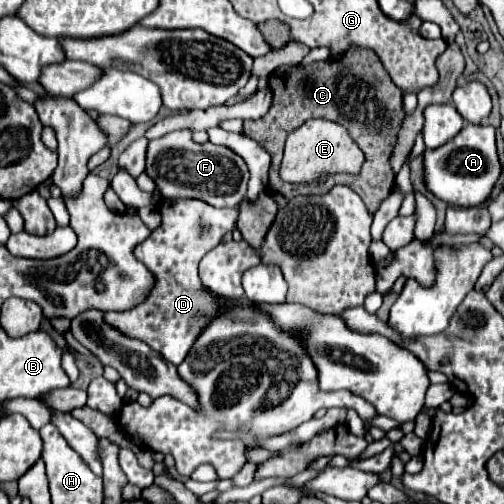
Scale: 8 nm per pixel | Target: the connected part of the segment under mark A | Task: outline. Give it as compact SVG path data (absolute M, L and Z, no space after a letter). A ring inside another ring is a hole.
M466 124L454 140L436 150L424 152L424 178L428 190L432 190L440 200L454 206L472 208L484 204L490 198L500 174L502 174L502 164L496 150L494 126Z

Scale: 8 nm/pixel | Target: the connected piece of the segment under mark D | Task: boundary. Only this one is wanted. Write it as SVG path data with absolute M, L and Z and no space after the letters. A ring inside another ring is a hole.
M160 196L158 212L162 216L160 226L150 232L150 238L134 248L134 256L154 274L154 288L134 308L124 312L106 312L104 318L124 334L144 340L152 350L178 366L190 352L190 346L198 340L198 334L202 334L218 314L226 312L226 298L214 294L202 284L198 264L210 248L218 246L222 238L236 228L238 210L214 208L198 198L178 200Z

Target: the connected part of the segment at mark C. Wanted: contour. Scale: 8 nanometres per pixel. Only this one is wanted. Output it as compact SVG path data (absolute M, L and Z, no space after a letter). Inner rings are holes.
M350 50L344 56L340 56L336 62L326 60L326 62L314 62L306 68L300 66L278 68L276 74L282 76L284 90L274 92L274 102L270 112L260 120L244 122L244 134L256 140L260 146L264 146L272 156L268 194L282 208L290 202L290 198L298 194L326 194L336 184L342 184L342 186L350 186L364 200L370 214L376 214L382 200L388 198L396 186L394 170L390 166L390 154L394 152L398 132L404 122L402 92L392 84L380 58L370 50ZM312 118L326 118L350 130L350 136L366 154L366 162L358 178L332 178L324 186L296 186L296 184L286 184L280 178L278 170L282 162L286 136Z

